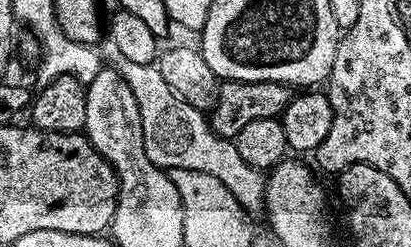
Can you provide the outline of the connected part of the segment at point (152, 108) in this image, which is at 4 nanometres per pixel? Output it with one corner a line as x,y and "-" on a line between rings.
109,39
101,42
100,52
103,58
109,59
109,68
117,71
124,83
132,87
132,95
136,95
136,104
140,107
140,123
144,126
144,151
152,163
167,171
187,169
216,175
220,183
230,187
232,195
236,195
245,209
255,211
263,208
266,192
263,170
248,167
233,140
216,135
210,127
207,114
192,107
192,103
184,103
184,99
180,99
180,95
176,95
176,91
164,83
164,75
160,75
157,64
128,63
128,59
120,57
116,43

